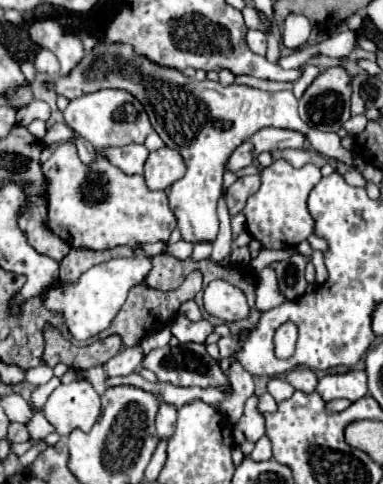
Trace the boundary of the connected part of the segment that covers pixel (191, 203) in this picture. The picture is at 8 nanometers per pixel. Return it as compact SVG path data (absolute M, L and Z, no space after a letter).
M99 43L95 45L93 51L89 51L79 67L75 67L75 71L71 71L71 75L67 77L59 77L53 83L53 89L59 95L65 95L67 99L77 99L79 95L91 93L91 91L99 91L105 87L119 87L125 91L131 91L147 109L147 115L151 119L153 129L159 133L159 137L163 139L163 143L175 151L181 153L181 157L187 163L187 173L185 177L181 177L179 181L175 181L169 187L169 205L171 211L177 217L177 229L181 231L181 239L189 241L189 243L213 243L219 231L219 219L217 219L217 201L221 197L221 183L223 183L223 167L225 161L229 159L229 155L235 151L237 145L241 145L243 141L247 141L253 133L257 133L259 129L265 127L279 127L279 129L293 129L303 133L309 143L315 147L315 151L319 151L321 155L339 159L347 165L353 165L357 169L363 169L365 163L361 157L353 159L351 153L341 145L341 139L333 133L321 133L315 129L309 129L309 125L305 121L299 119L297 113L297 97L293 95L293 91L277 91L277 93L269 93L269 91L261 91L261 89L253 89L247 85L229 85L223 87L219 81L203 81L199 83L197 79L185 77L181 71L175 69L167 69L167 67L159 67L155 63L147 63L147 59L143 59L141 55L135 55L133 47L127 45L109 45L109 43Z

